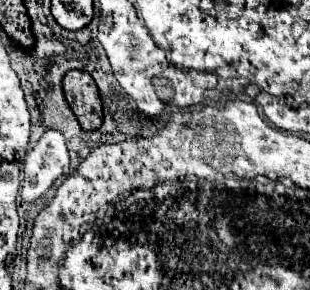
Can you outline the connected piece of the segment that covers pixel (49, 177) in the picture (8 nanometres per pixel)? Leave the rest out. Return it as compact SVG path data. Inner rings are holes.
M47 130L35 148L25 154L21 196L25 202L35 202L55 184L57 178L69 174L69 152L65 138L57 130Z

